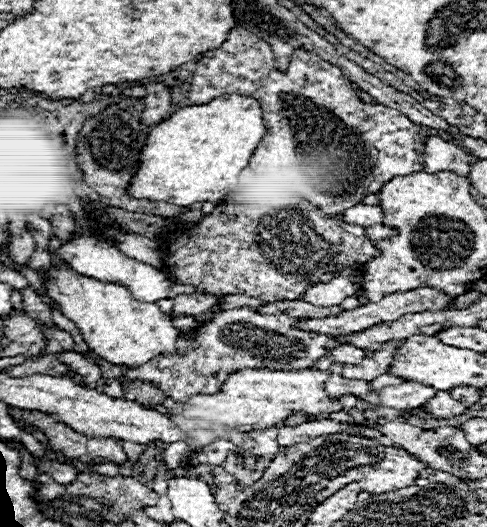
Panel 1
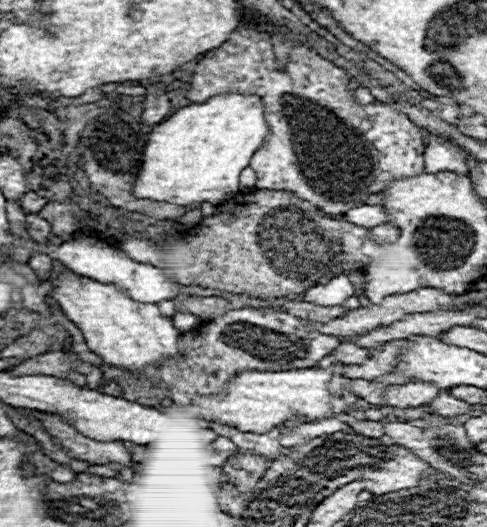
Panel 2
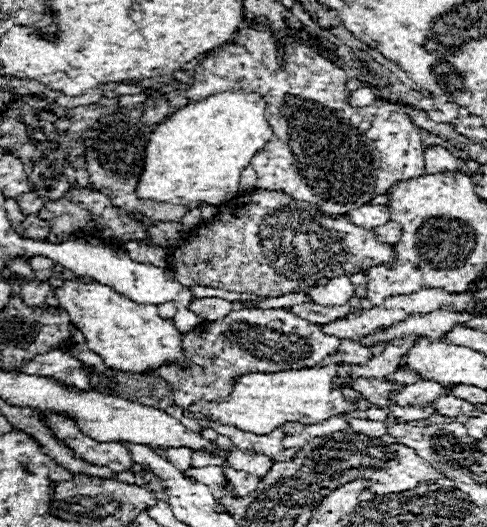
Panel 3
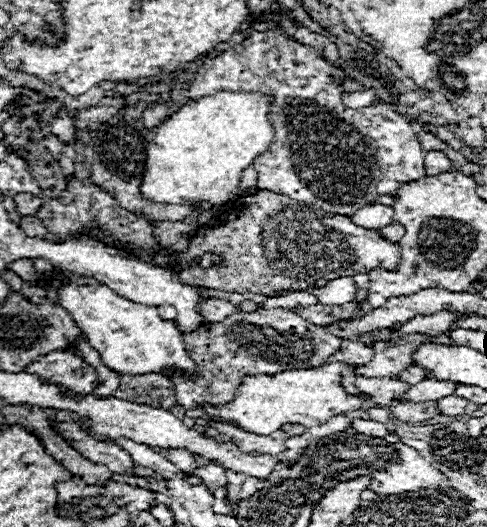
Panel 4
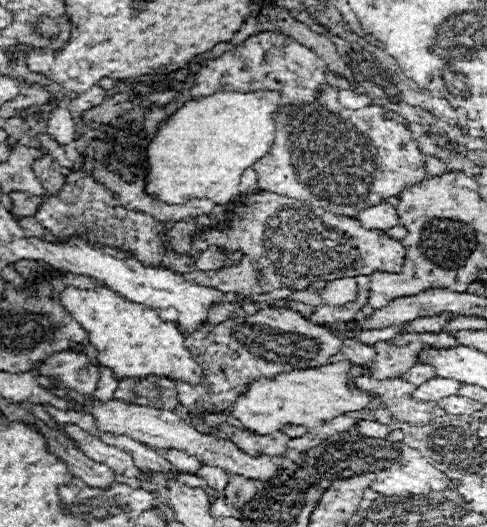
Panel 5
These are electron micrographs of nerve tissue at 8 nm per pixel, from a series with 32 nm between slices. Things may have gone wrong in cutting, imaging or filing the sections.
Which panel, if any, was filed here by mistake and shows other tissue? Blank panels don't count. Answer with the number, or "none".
none

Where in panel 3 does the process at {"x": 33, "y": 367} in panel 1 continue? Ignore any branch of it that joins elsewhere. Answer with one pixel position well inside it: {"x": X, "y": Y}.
{"x": 61, "y": 365}

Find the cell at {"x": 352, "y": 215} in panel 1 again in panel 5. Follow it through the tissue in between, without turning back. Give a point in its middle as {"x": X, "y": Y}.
{"x": 384, "y": 217}

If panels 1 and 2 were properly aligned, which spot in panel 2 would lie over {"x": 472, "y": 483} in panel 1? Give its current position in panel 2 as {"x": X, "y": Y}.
{"x": 472, "y": 483}

